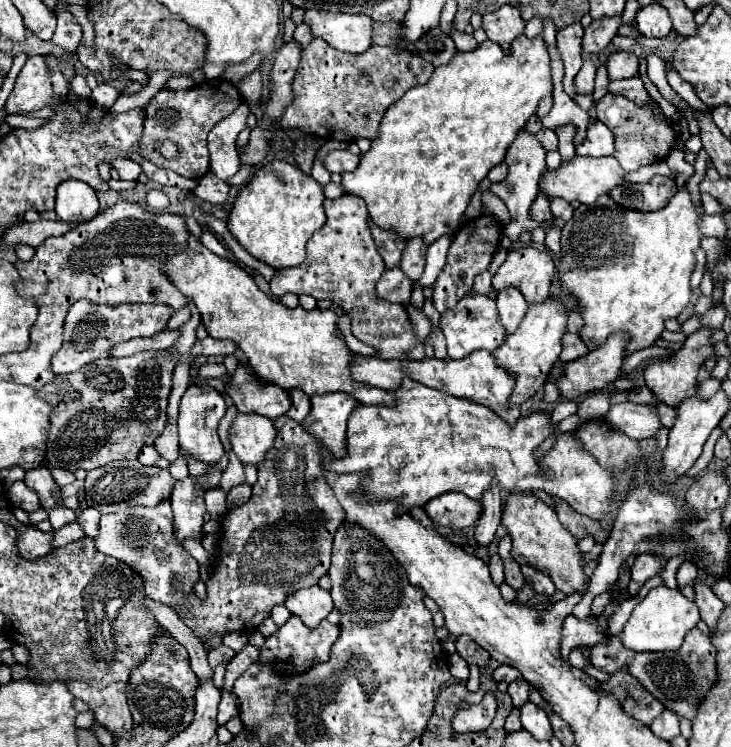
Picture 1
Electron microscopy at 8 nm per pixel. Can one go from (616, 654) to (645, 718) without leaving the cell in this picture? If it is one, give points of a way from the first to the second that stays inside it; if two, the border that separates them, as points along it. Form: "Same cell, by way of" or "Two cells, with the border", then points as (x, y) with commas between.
Two cells, with the border (609, 675), (625, 667), (635, 676), (640, 685), (643, 685), (659, 702), (663, 703), (664, 709)

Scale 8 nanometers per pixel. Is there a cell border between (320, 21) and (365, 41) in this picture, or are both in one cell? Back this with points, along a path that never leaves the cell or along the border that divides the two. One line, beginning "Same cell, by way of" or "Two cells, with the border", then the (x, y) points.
Same cell, by way of (334, 25), (357, 35)

